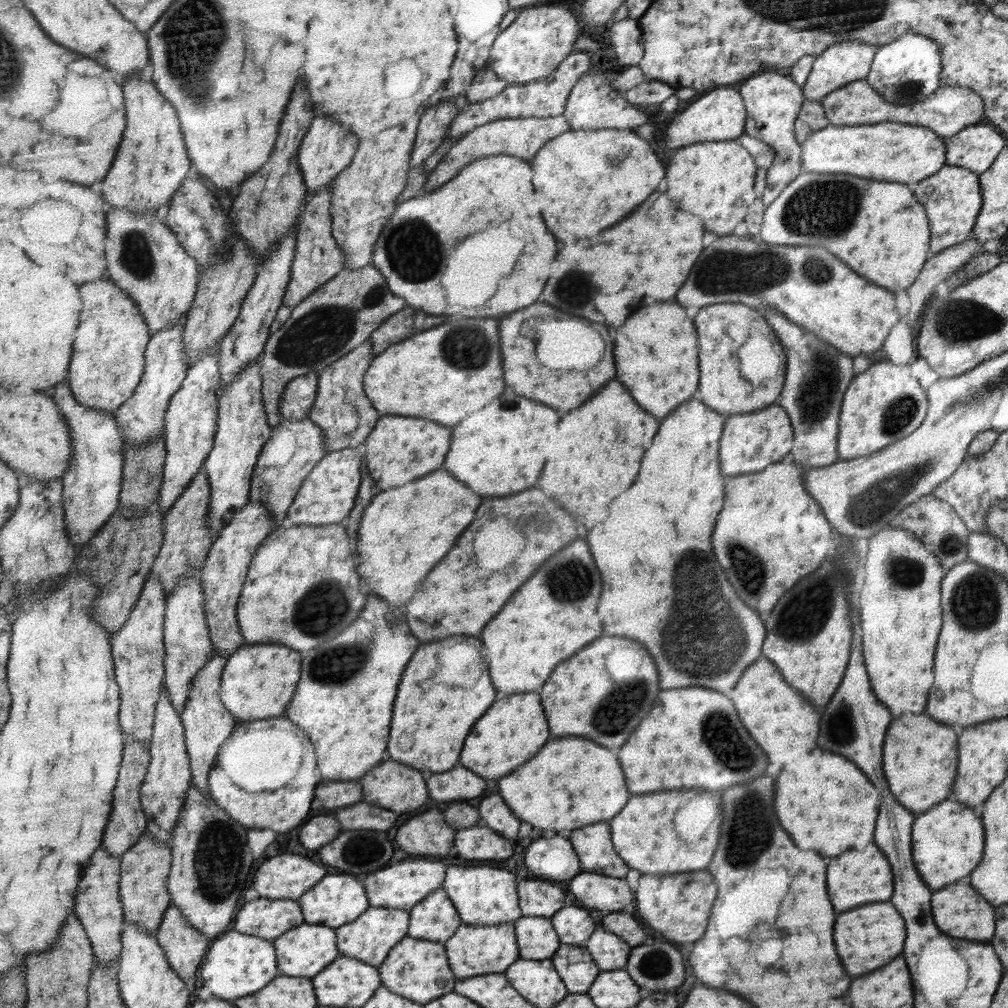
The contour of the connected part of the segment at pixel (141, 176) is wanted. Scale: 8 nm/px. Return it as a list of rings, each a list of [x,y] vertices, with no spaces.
[[[141,74],[127,77],[123,86],[128,124],[119,154],[105,180],[105,200],[115,208],[129,211],[151,211],[163,204],[169,206],[191,170],[179,114],[159,92],[155,82],[143,82]]]

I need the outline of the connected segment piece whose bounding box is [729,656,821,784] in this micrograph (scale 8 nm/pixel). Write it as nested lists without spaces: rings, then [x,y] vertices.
[[[764,656],[760,658],[745,668],[729,698],[733,704],[737,704],[737,712],[741,712],[745,728],[753,732],[753,740],[761,742],[761,750],[767,756],[766,774],[773,776],[775,784],[777,774],[781,774],[783,768],[789,768],[789,764],[795,764],[797,756],[813,752],[817,748],[815,738],[819,734],[821,714],[781,678],[774,664]]]

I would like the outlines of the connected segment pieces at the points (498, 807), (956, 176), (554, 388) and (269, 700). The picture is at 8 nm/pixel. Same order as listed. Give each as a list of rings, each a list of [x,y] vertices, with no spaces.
[[[495,794],[495,796],[485,798],[483,802],[480,802],[478,809],[482,817],[481,824],[493,828],[497,833],[501,832],[499,835],[505,836],[505,838],[517,840],[521,820],[513,814],[513,810],[503,800],[503,796]]]
[[[943,165],[935,174],[919,180],[912,194],[924,208],[927,217],[931,232],[928,244],[930,255],[956,245],[970,236],[977,212],[982,206],[981,187],[979,187],[977,173],[963,167]]]
[[[533,304],[527,308],[513,312],[511,316],[503,318],[500,321],[501,330],[501,350],[505,352],[505,380],[509,380],[509,386],[515,388],[515,392],[521,392],[521,396],[529,396],[531,400],[541,400],[543,404],[553,404],[553,408],[561,408],[561,410],[573,410],[579,408],[589,396],[593,396],[601,386],[605,386],[617,372],[615,368],[615,342],[611,338],[611,328],[605,324],[597,324],[595,328],[603,334],[605,342],[607,342],[607,350],[605,356],[601,358],[599,366],[593,366],[585,372],[569,372],[569,370],[549,370],[547,366],[543,366],[537,360],[535,354],[535,342],[529,336],[521,334],[521,328],[527,320],[533,317],[543,317],[543,315],[551,314],[561,318],[561,310],[551,306],[551,304]]]
[[[243,646],[225,666],[221,700],[233,716],[245,720],[263,720],[285,714],[301,678],[301,654],[285,646]]]

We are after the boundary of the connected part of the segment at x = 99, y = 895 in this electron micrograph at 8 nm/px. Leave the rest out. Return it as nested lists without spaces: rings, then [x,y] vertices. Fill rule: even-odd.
[[[103,844],[93,853],[93,858],[85,867],[83,879],[77,887],[75,911],[91,939],[96,960],[103,965],[113,965],[120,961],[123,948],[123,931],[125,928],[124,904],[121,902],[120,880],[121,857],[115,857],[111,851],[107,851]]]

